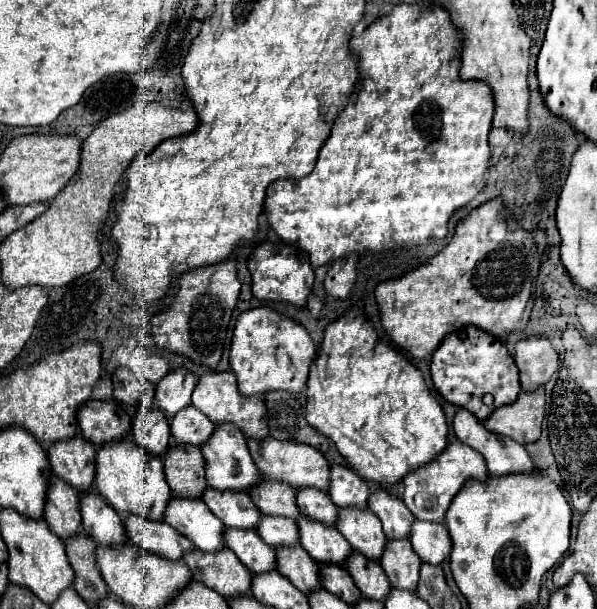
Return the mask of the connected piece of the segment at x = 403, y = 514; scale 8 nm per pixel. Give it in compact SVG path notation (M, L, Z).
M380 488L368 496L368 508L380 518L386 538L408 538L414 516L398 496Z

